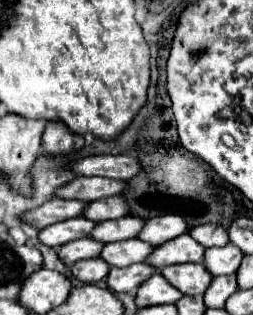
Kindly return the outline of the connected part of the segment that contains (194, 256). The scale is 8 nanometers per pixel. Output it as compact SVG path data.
M185 234L185 236L177 236L177 240L171 240L165 246L157 246L147 262L161 270L171 264L203 262L203 254L205 254L205 248L197 244L189 234Z

